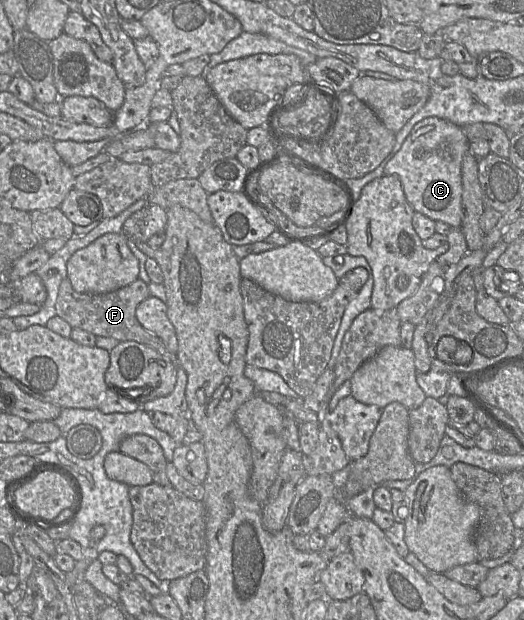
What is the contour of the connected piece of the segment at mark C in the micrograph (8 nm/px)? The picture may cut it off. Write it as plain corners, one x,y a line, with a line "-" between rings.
427,117
412,128
401,149
386,164
384,175
399,177
406,200
415,212
419,212
433,221
442,221
451,228
461,228
463,190
461,166
469,143
461,127
438,117

